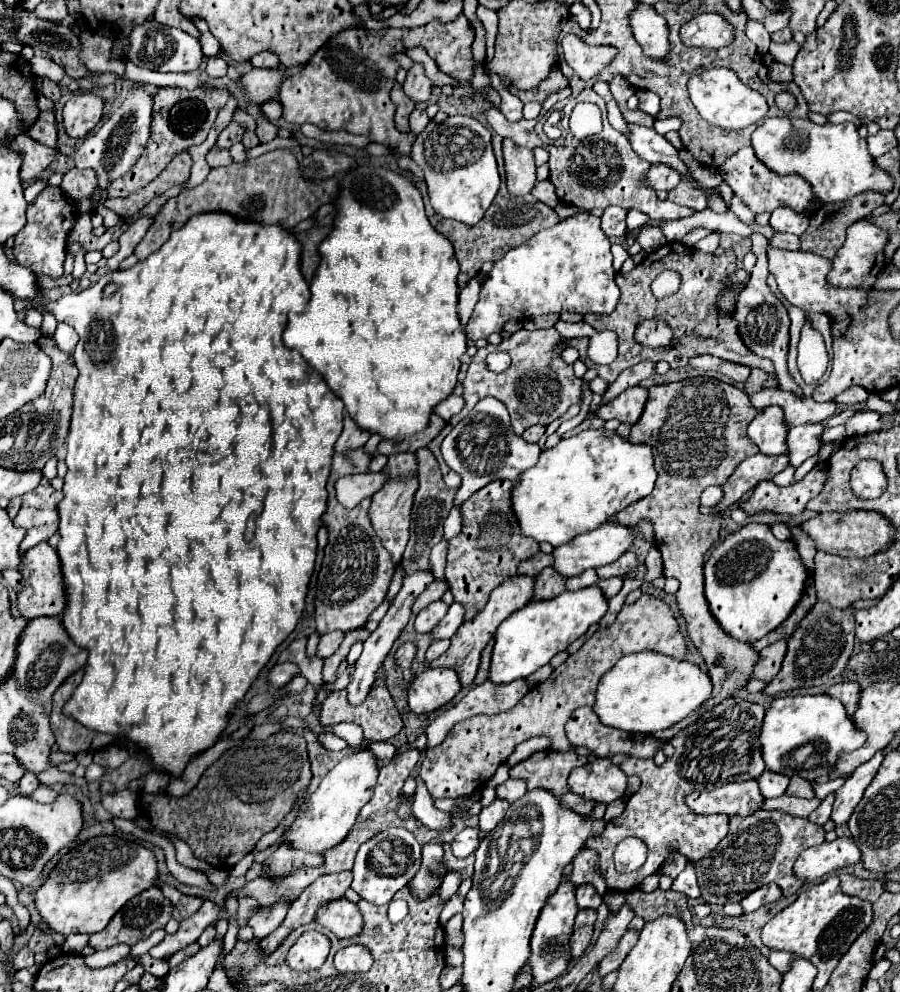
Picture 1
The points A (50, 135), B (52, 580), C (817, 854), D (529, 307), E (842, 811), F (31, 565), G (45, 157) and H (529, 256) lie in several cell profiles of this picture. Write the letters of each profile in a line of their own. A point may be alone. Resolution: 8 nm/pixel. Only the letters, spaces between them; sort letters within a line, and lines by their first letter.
A
B F
C
D H
E
G

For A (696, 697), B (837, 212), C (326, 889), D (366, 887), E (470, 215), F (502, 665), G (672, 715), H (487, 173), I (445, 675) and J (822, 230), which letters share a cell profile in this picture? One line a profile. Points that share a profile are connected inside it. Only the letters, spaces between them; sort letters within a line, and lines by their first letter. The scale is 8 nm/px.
A G
B J
C
D
E H
F
I

